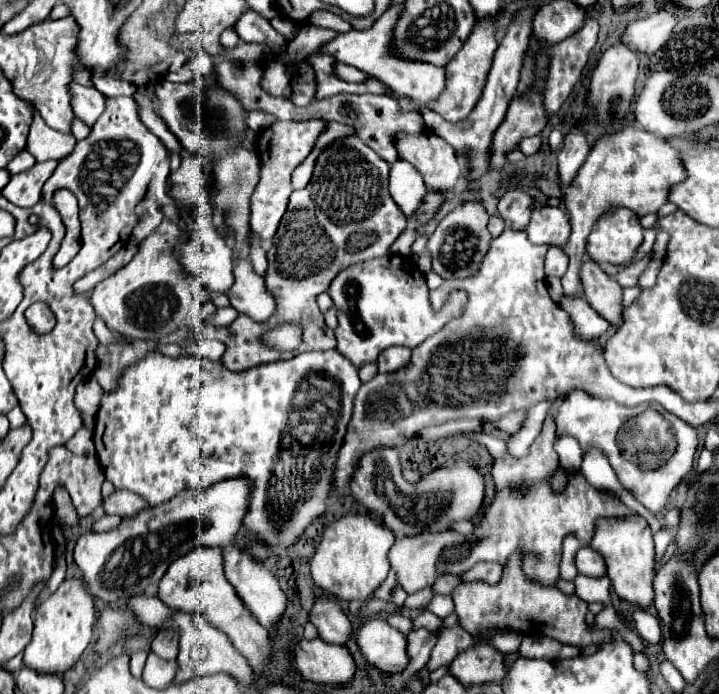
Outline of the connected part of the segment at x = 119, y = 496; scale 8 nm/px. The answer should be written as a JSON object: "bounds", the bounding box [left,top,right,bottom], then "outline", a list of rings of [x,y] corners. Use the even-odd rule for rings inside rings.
{"bounds":[104,491,148,517],"outline":[[[114,491],[108,499],[104,499],[104,511],[108,515],[118,515],[118,517],[134,517],[146,507],[148,503],[130,491]]]}

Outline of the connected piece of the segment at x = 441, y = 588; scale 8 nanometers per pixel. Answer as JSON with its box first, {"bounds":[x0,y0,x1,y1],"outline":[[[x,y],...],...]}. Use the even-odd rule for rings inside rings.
{"bounds":[432,573,460,595],"outline":[[[444,573],[444,575],[440,575],[440,577],[434,581],[432,591],[434,591],[434,593],[442,593],[442,595],[450,595],[458,583],[460,583],[460,577],[454,577],[454,575]]]}

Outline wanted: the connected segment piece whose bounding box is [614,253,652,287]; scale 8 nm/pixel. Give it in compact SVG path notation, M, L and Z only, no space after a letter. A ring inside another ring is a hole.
M652 253L644 255L642 259L638 259L636 263L628 265L628 267L624 267L624 269L618 269L618 273L616 273L614 279L616 279L622 287L636 287L636 285L638 285L638 279L640 279L640 275L646 271L650 259L652 259Z

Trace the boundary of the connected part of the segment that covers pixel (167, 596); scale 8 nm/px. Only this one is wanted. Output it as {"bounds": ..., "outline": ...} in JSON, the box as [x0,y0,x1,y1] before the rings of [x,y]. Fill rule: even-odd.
{"bounds":[158,547,272,671],"outline":[[[204,547],[192,549],[188,555],[174,561],[158,587],[158,599],[168,607],[182,611],[198,611],[210,625],[220,629],[230,637],[234,647],[248,659],[254,671],[262,671],[264,663],[272,659],[272,647],[268,639],[268,631],[256,621],[256,617],[244,607],[236,589],[228,583],[222,573],[222,549],[220,547]]]}

